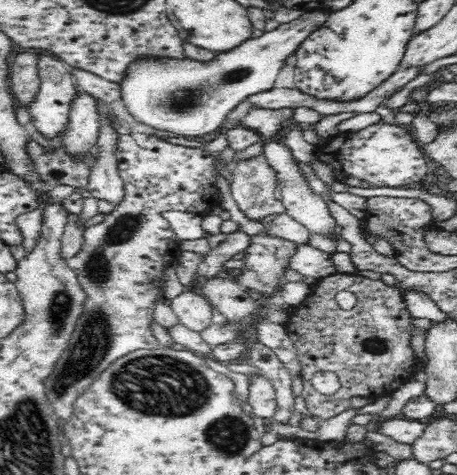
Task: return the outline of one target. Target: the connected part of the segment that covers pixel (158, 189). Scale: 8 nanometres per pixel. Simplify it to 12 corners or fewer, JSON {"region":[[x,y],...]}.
{"region":[[119,134],[124,199],[66,260],[87,298],[44,380],[60,421],[150,328],[215,158]]}

